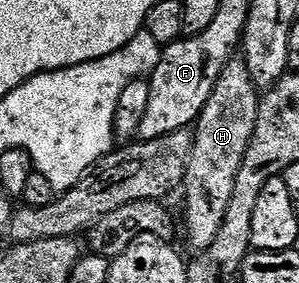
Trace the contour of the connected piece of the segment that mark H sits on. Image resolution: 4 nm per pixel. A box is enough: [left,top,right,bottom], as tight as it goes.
[182,58,261,253]

